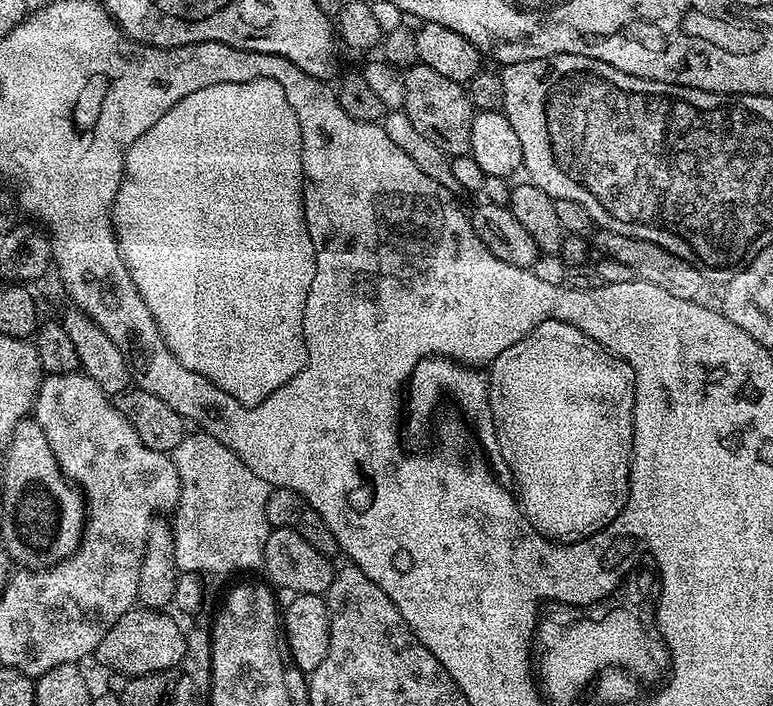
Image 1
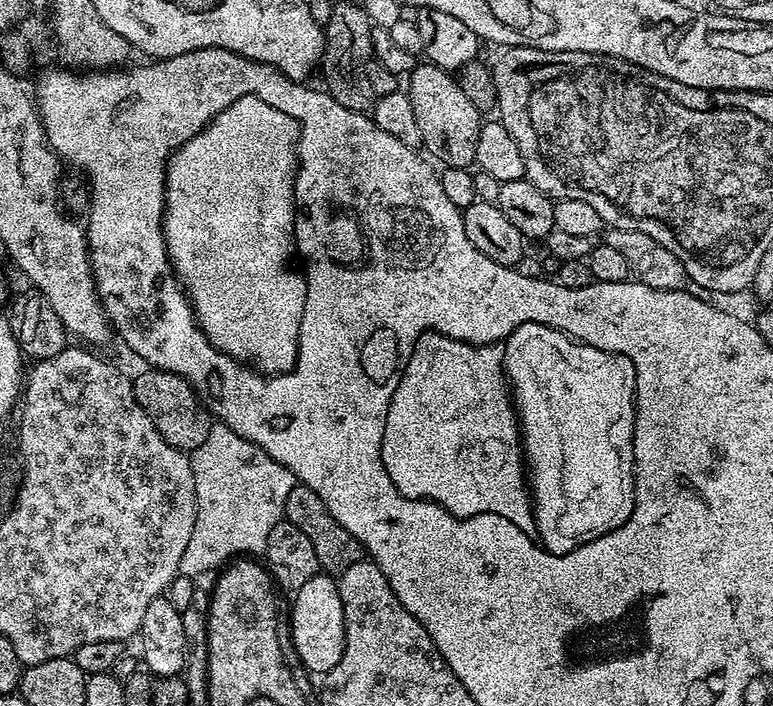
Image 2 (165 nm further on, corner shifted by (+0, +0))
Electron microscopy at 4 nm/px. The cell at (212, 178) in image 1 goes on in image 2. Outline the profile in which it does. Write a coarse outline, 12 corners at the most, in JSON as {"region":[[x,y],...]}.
{"region":[[236,96],[172,153],[164,241],[196,323],[300,353],[300,123]]}

